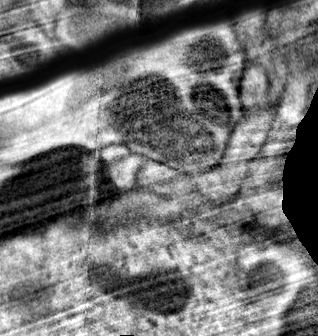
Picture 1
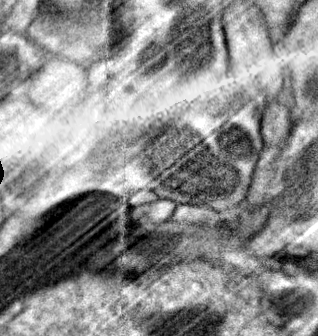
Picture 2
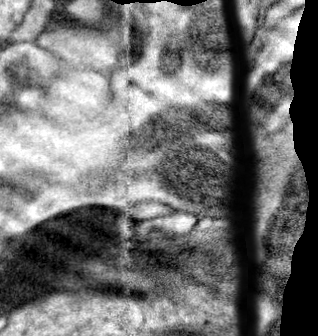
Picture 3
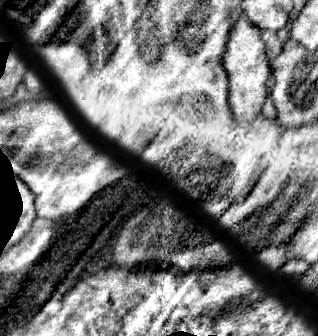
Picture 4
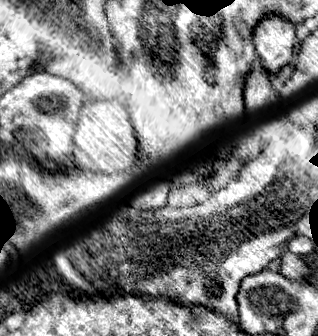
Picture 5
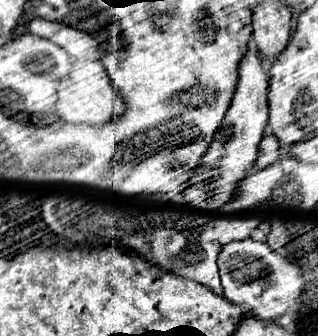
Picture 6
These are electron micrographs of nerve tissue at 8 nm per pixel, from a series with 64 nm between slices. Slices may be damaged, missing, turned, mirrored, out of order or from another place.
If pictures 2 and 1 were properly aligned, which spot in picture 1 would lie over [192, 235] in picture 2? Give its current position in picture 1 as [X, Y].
[162, 197]

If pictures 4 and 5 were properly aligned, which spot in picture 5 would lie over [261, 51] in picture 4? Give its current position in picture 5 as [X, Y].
[272, 81]

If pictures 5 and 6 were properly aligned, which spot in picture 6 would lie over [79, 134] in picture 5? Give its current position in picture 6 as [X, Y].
[58, 88]

